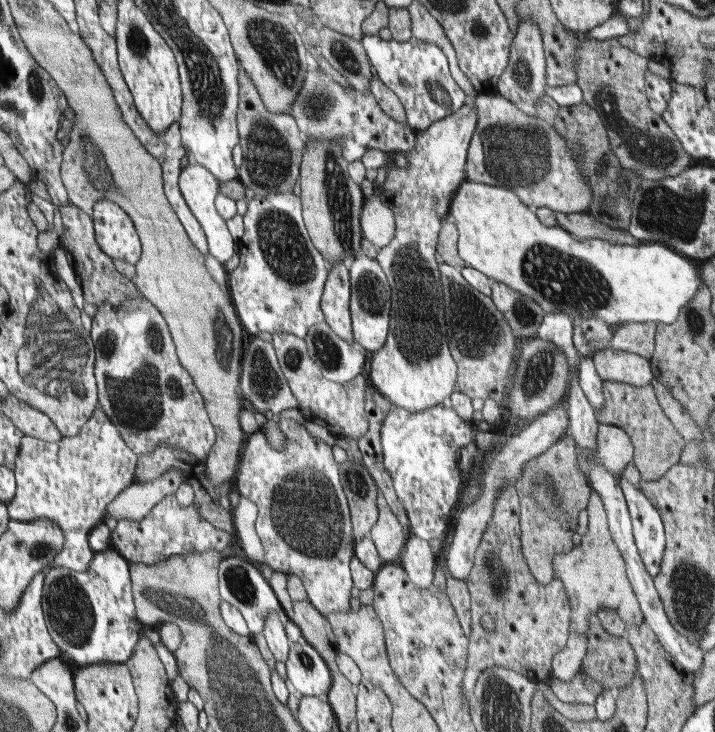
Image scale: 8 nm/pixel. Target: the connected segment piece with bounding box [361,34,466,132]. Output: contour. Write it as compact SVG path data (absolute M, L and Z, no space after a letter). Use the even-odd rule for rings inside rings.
M379 34L364 35L361 40L374 74L401 100L407 122L415 132L428 130L434 122L464 106L464 92L449 69L449 59L441 47L412 37L406 42L384 40Z

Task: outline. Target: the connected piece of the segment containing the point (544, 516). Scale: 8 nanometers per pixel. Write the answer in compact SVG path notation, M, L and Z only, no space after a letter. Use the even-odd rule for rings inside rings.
M573 436L560 437L546 452L523 466L522 476L515 480L521 499L521 546L538 582L548 585L554 576L554 557L574 547L572 534L578 528L578 513L587 508L593 493L588 480L578 468L577 444Z

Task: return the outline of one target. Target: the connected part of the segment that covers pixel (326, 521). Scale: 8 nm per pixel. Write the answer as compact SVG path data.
M292 419L278 423L287 438L285 448L276 450L265 439L252 435L233 479L235 487L257 504L255 529L264 549L264 563L300 578L309 602L322 615L348 612L356 538L340 465L333 458L333 447L314 438L303 424Z

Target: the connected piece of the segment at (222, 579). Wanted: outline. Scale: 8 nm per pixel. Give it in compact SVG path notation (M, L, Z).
M226 556L220 561L217 575L222 600L232 604L243 615L250 629L250 636L263 632L268 615L279 614L279 612L283 611L270 583L262 577L262 573L251 563L237 556Z

